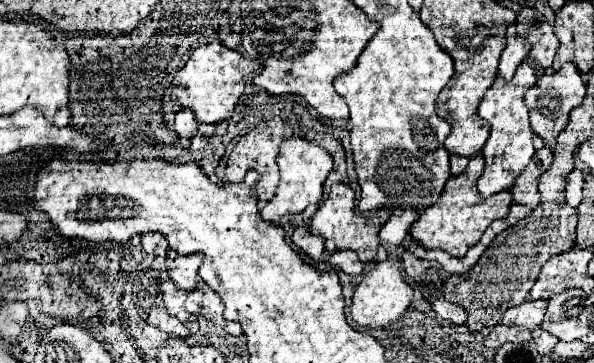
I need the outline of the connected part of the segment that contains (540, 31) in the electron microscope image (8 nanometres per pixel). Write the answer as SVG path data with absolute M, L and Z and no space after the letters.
M541 21L535 29L531 29L531 33L527 35L527 41L531 43L529 59L543 69L551 67L555 51L559 47L559 41L553 33L553 27L547 21Z

